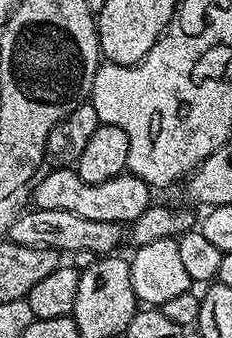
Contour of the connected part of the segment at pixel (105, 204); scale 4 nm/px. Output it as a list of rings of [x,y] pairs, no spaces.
[[[52,169],[56,170],[50,171],[40,183],[37,181],[31,187],[31,190],[33,189],[31,205],[37,210],[55,208],[74,212],[74,216],[82,216],[86,220],[131,224],[134,220],[138,220],[138,216],[142,216],[142,212],[146,212],[146,208],[150,205],[150,198],[148,198],[150,188],[137,174],[125,172],[102,184],[86,184],[86,180],[82,180],[82,176],[78,176],[75,169]]]

